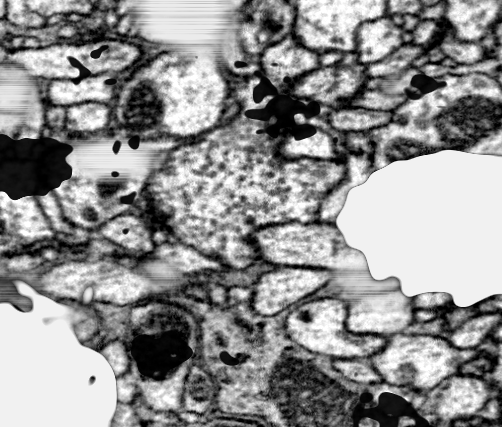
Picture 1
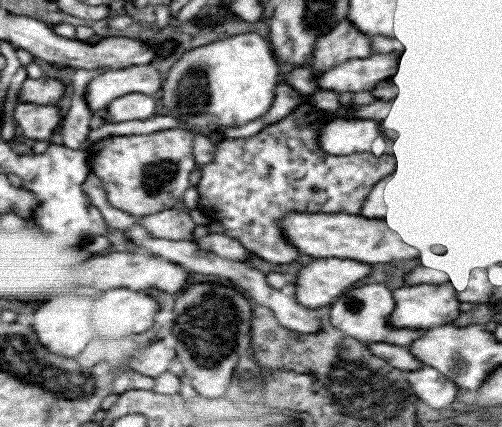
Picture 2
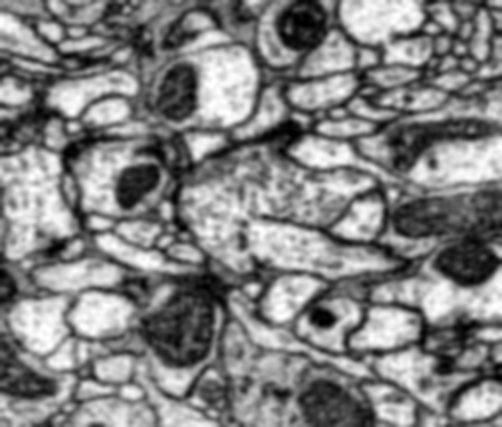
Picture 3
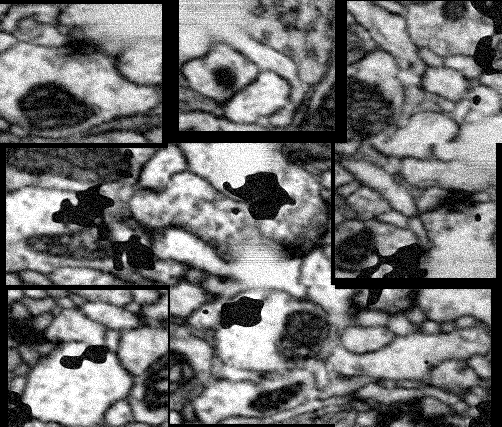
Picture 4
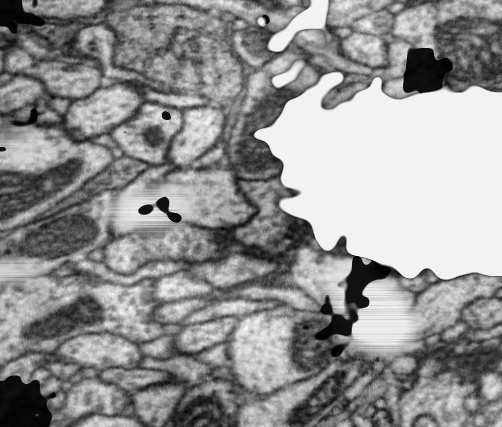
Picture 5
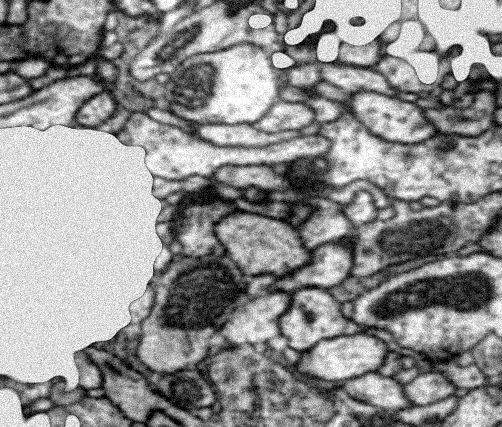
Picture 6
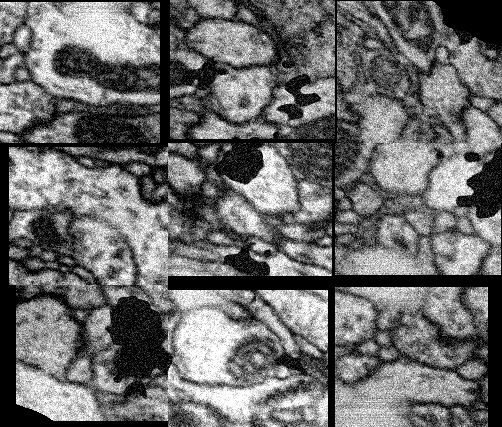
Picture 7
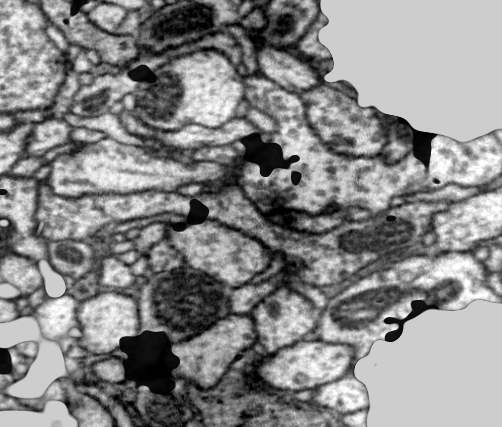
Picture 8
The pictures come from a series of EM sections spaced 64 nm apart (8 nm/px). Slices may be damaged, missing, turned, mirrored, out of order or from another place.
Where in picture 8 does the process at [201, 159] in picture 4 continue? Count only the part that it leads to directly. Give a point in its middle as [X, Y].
[229, 257]

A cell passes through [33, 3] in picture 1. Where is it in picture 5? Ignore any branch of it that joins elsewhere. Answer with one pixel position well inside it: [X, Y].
[424, 426]

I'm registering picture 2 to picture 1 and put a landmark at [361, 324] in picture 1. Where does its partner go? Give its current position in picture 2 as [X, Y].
[410, 314]

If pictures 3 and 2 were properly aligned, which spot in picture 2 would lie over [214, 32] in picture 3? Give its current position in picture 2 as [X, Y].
[230, 23]

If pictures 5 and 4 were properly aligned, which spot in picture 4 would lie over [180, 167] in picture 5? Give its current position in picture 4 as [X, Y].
[241, 122]

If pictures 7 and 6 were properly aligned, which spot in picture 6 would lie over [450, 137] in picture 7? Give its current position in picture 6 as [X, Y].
[96, 350]

